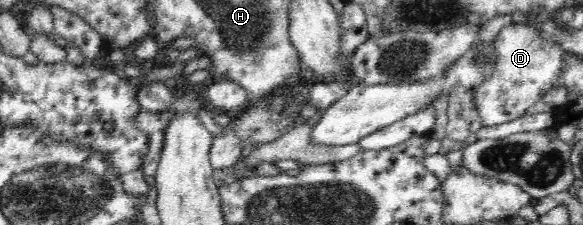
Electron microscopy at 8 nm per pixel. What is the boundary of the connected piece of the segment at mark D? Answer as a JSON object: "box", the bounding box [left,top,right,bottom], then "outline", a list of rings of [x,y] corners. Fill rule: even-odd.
{"box":[472,23,567,126],"outline":[[[512,23],[503,27],[494,39],[495,50],[499,52],[495,73],[485,75],[483,83],[472,90],[475,107],[479,108],[479,114],[485,126],[499,125],[513,121],[527,111],[536,101],[539,101],[545,93],[553,89],[554,79],[562,66],[562,57],[567,54],[556,45],[550,43],[538,35],[534,24]]]}

